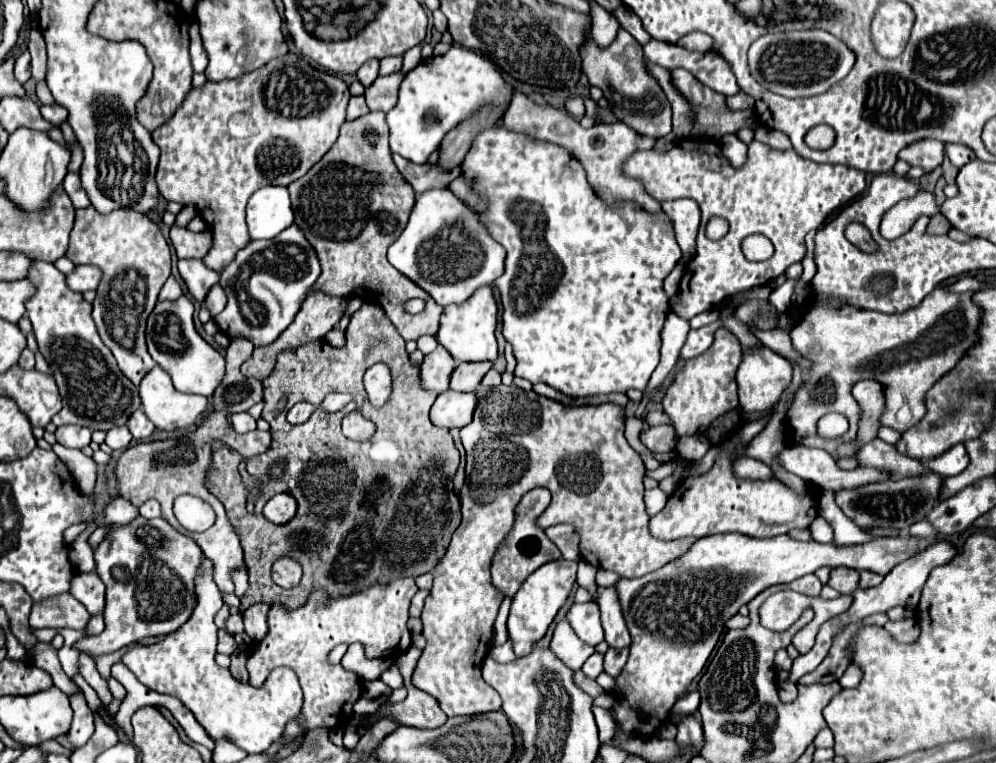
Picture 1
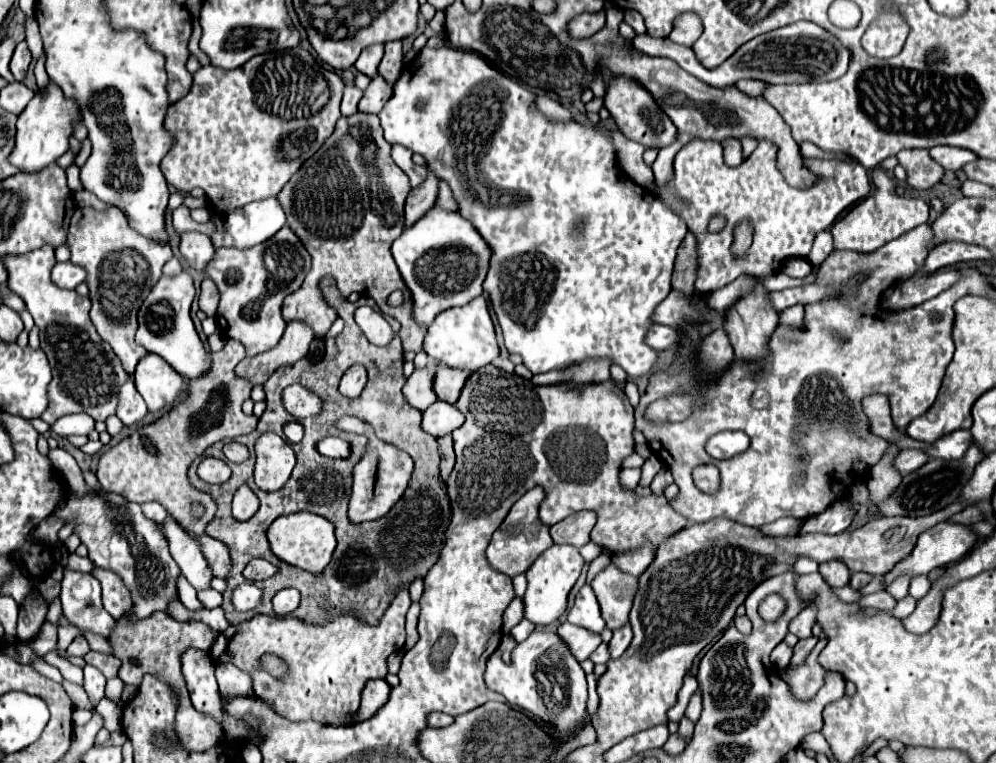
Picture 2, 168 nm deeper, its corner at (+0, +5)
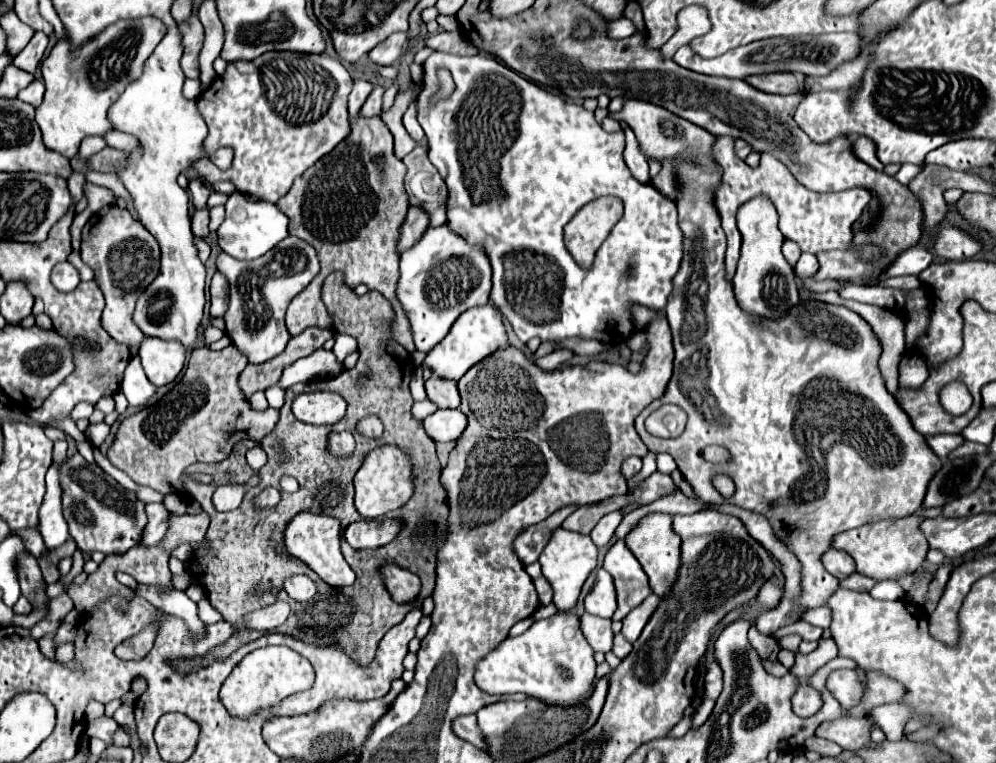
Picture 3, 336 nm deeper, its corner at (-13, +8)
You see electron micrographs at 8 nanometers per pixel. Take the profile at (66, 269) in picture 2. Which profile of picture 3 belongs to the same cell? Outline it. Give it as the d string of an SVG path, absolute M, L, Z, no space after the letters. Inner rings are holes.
M61 262L53 268L51 282L59 292L71 292L79 284L79 272L69 262Z

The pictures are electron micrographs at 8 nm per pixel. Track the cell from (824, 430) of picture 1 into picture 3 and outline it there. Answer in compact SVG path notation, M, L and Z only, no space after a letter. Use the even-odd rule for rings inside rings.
M935 434L935 436L929 436L927 442L939 458L945 458L951 450L961 446L965 440L963 440L961 434Z

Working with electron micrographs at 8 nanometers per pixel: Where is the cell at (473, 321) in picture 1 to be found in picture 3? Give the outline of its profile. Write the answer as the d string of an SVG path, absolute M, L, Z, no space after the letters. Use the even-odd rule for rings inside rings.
M485 304L485 306L469 308L467 312L463 312L463 316L459 316L459 320L455 320L455 324L451 326L447 338L443 338L425 356L423 366L431 368L431 372L437 374L439 378L459 380L473 364L481 362L483 358L487 358L495 350L507 348L507 346L509 346L509 342L507 342L505 326L503 326L503 320L501 320L501 312L493 304Z

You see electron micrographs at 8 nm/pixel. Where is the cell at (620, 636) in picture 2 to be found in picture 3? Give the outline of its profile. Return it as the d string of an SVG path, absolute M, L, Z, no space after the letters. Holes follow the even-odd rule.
M655 594L647 596L647 600L643 600L643 604L639 604L637 608L633 608L625 618L623 618L623 634L629 642L635 642L641 634L641 630L645 628L647 620L651 618L651 612L655 612L655 604L659 604L659 598Z

